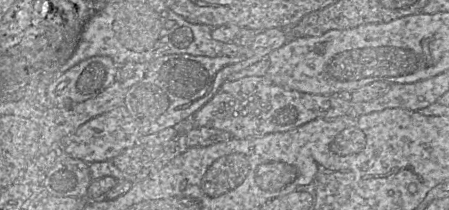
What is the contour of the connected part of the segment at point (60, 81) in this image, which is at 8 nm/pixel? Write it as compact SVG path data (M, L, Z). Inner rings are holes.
M93 56L59 75L47 88L51 106L70 107L100 95L117 80L119 67L108 56Z

